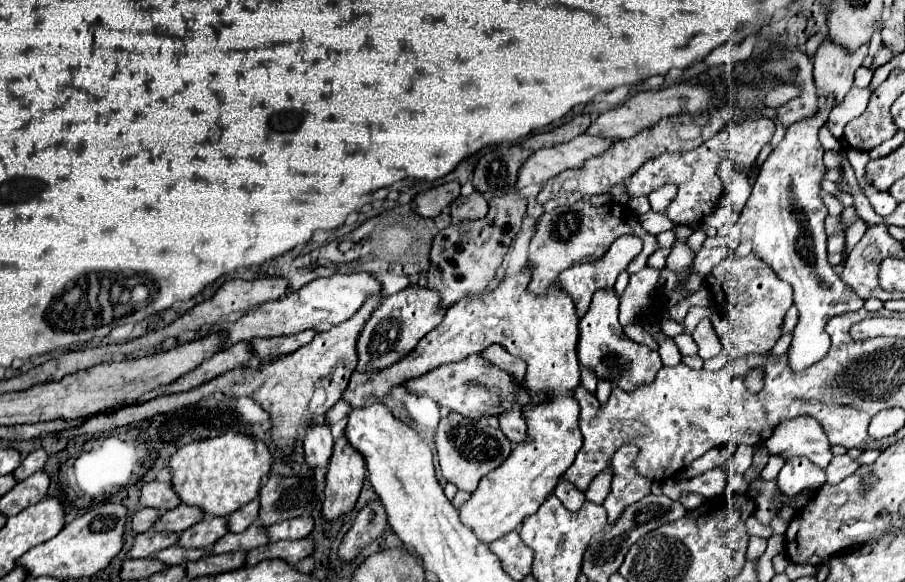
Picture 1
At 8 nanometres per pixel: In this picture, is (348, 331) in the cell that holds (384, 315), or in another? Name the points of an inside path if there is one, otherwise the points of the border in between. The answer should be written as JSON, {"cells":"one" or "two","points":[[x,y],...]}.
{"cells":"two","points":[[356,370],[359,363],[359,353],[356,345],[361,328],[364,328],[369,316],[372,316],[372,313],[379,307],[384,296]]}

